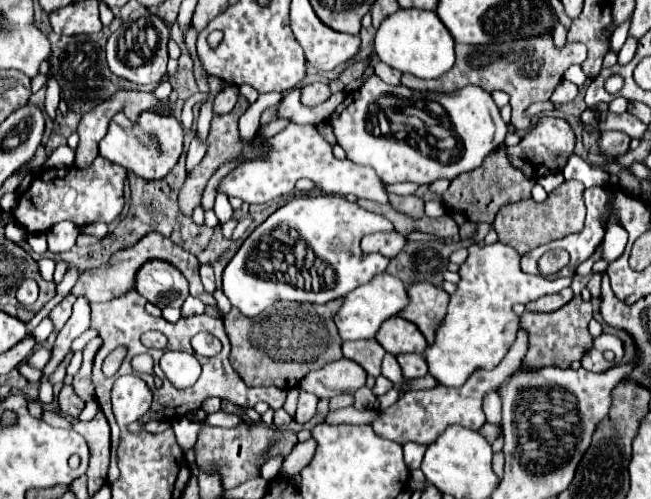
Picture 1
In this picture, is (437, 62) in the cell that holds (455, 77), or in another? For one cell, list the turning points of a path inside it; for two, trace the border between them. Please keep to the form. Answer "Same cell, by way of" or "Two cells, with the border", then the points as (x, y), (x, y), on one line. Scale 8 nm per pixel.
Two cells, with the border (402, 74), (410, 73), (415, 75), (415, 77), (426, 80), (441, 77), (455, 64), (456, 55), (454, 48), (456, 44)

